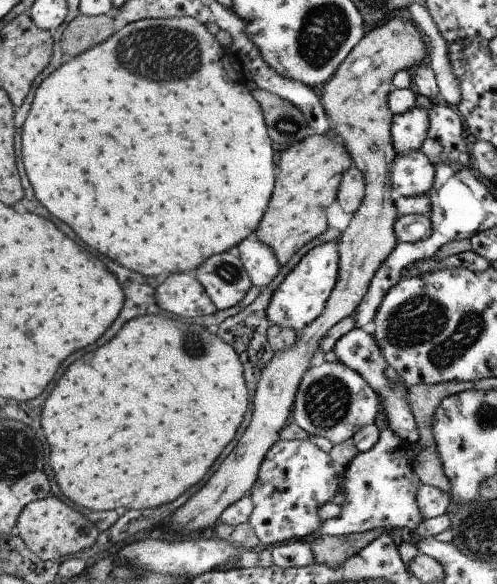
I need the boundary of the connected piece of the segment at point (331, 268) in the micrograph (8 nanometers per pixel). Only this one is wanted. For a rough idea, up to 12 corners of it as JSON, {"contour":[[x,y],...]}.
{"contour":[[338,244],[308,251],[272,293],[270,326],[301,331],[337,285]]}

